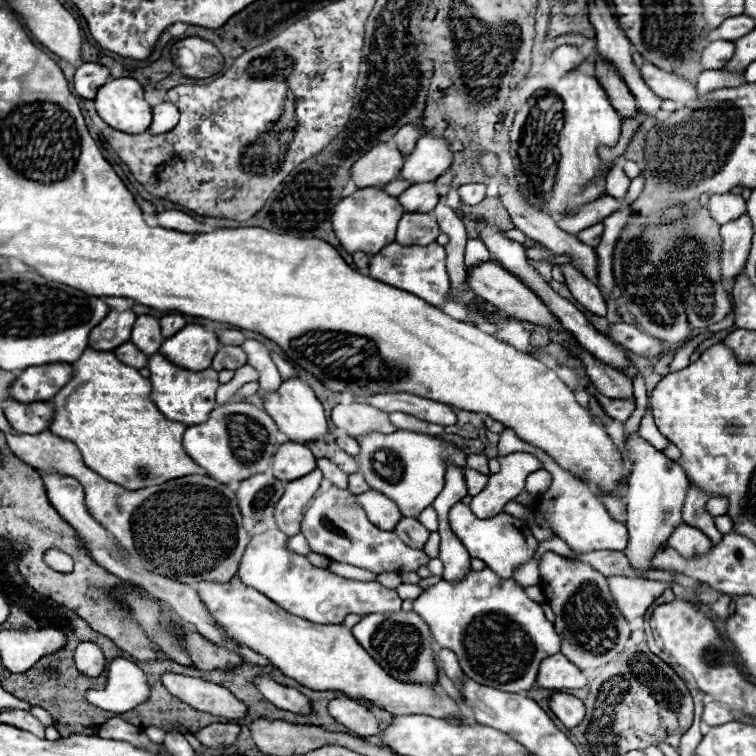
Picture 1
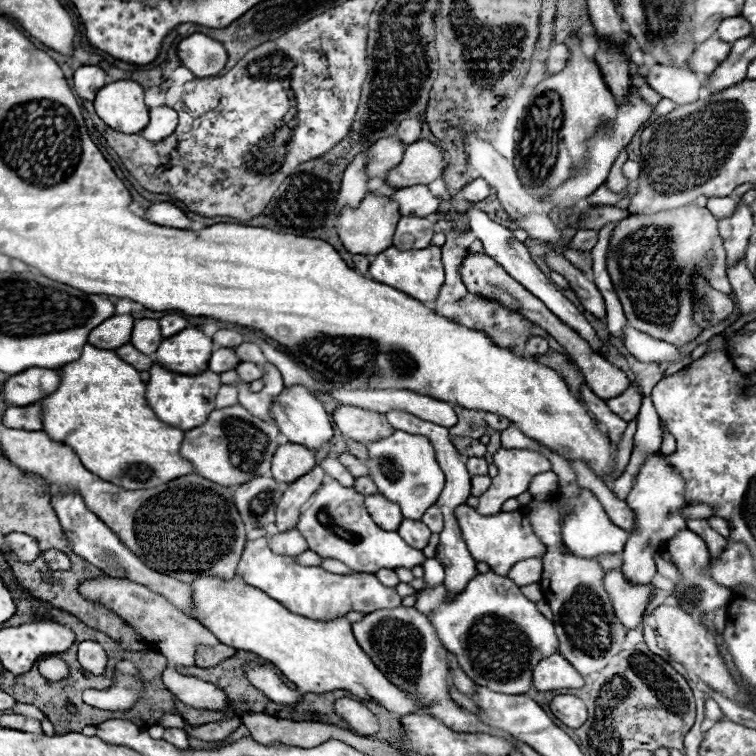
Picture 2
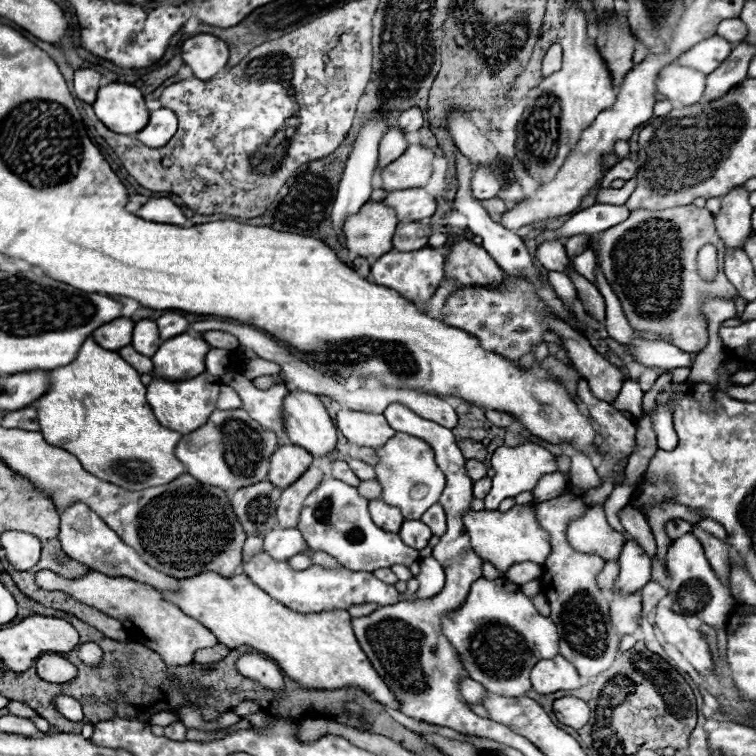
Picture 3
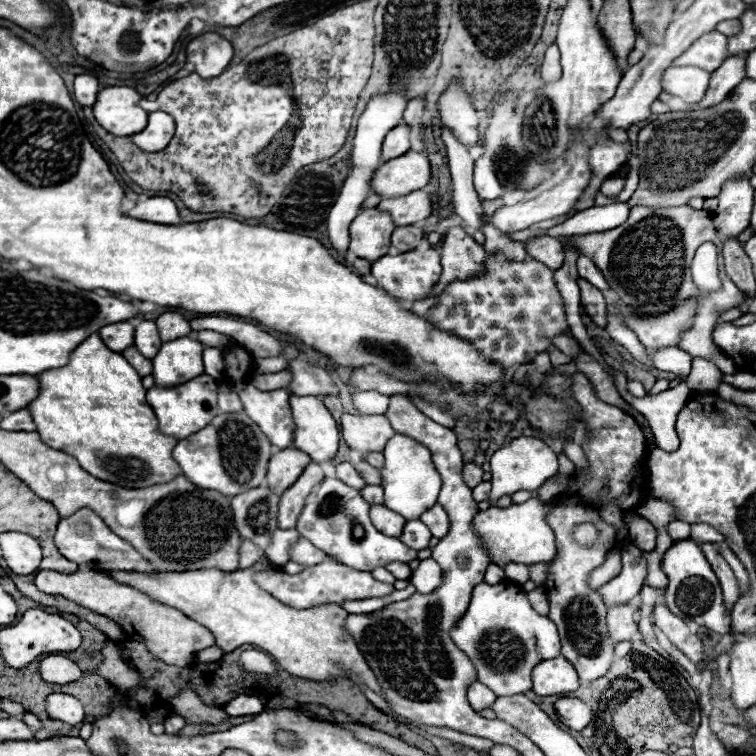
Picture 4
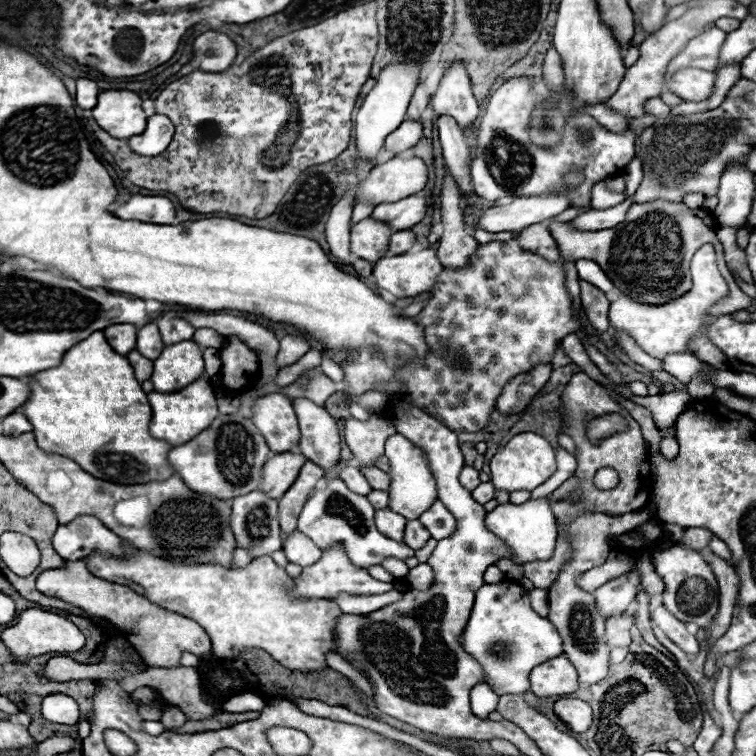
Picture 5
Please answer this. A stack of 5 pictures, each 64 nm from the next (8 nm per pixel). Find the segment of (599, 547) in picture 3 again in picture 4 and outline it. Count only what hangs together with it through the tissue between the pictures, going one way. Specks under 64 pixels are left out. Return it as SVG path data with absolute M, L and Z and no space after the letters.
M584 522L574 528L574 540L580 546L592 546L598 540L598 536L600 536L600 532L592 522Z

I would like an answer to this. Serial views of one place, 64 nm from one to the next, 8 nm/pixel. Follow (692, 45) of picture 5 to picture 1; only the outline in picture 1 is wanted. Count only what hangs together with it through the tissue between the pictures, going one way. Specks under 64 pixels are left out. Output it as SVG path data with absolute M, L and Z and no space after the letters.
M716 40L716 42L710 42L706 46L706 50L702 52L702 66L706 70L718 70L718 68L724 68L732 56L734 56L734 50L736 50L736 44L734 42L726 42L726 40Z

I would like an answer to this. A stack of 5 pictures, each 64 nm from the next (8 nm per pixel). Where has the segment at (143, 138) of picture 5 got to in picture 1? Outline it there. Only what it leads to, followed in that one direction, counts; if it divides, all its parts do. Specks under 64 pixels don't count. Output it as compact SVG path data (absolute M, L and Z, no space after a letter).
M162 102L152 106L152 114L154 114L154 120L152 120L152 126L148 128L148 132L152 134L164 134L172 130L180 118L180 110L172 102Z

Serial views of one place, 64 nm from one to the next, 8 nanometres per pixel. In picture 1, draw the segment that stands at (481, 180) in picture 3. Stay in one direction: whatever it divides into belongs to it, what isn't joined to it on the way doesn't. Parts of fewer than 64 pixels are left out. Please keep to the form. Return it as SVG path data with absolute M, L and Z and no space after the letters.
M464 184L458 188L458 194L460 194L460 200L468 206L474 206L478 204L484 194L486 194L486 186L484 184Z

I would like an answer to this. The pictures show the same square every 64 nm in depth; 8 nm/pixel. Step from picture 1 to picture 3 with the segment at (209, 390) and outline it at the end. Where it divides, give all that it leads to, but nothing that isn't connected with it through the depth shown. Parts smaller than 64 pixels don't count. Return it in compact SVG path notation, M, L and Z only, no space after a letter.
M152 372L152 382L148 384L148 394L146 400L150 404L150 408L154 410L158 422L170 430L176 430L180 434L188 434L200 426L204 426L204 422L208 422L210 414L216 410L216 398L220 392L220 380L208 372L200 374L200 378L192 378L192 380L178 380L178 382L170 382L164 378L158 378Z

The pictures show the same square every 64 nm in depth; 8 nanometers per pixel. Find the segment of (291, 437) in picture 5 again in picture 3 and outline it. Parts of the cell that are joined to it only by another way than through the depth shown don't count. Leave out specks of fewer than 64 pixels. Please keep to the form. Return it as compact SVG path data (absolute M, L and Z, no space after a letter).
M228 371L222 378L222 383L234 388L240 397L242 408L256 418L264 428L274 430L278 438L282 438L282 398L288 394L282 382L276 382L268 390L258 390L252 381L236 372Z

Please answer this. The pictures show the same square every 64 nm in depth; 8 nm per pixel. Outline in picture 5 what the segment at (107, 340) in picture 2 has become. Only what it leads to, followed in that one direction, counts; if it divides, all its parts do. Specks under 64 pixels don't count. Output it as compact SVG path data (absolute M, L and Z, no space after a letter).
M112 324L102 330L108 344L118 352L118 354L128 354L128 350L134 350L136 346L136 332L138 328L132 324Z

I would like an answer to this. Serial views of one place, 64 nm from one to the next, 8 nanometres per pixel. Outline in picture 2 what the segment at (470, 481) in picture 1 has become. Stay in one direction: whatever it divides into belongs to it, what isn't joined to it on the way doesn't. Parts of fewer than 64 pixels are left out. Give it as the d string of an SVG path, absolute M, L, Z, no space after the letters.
M472 476L472 496L480 496L484 494L484 490L488 490L490 486L490 476Z

